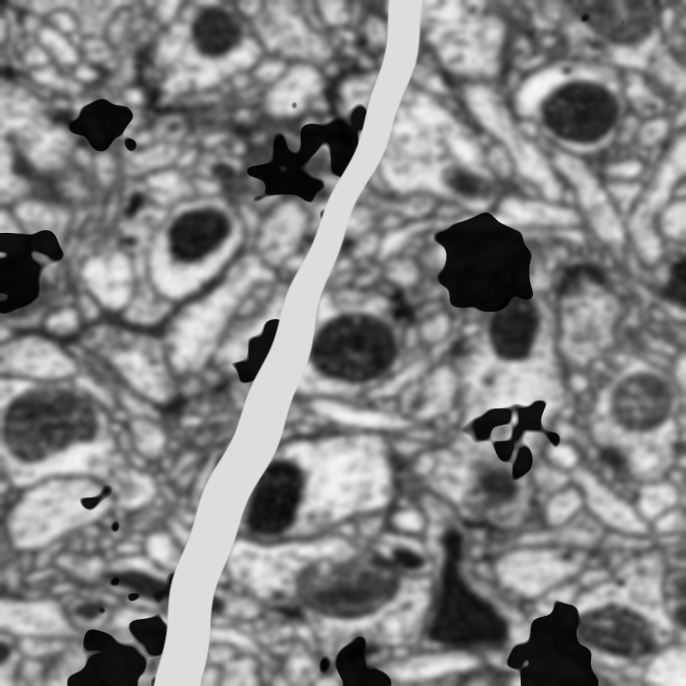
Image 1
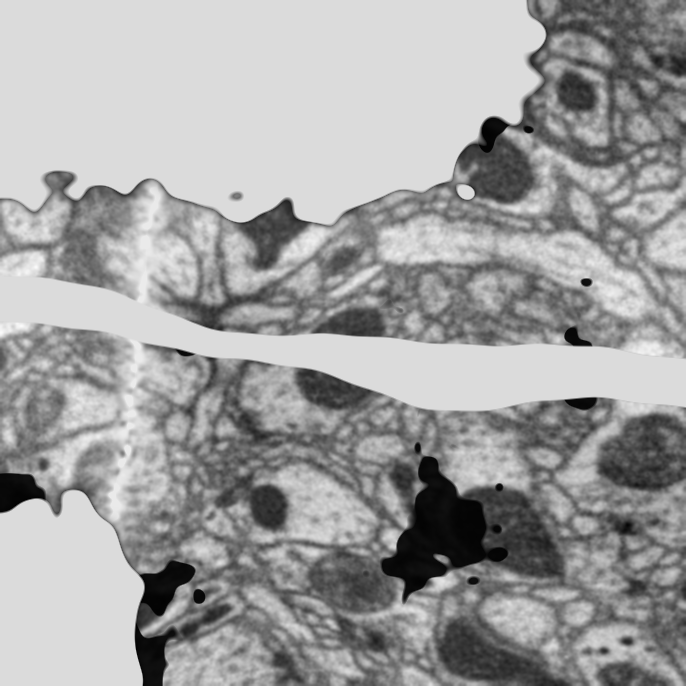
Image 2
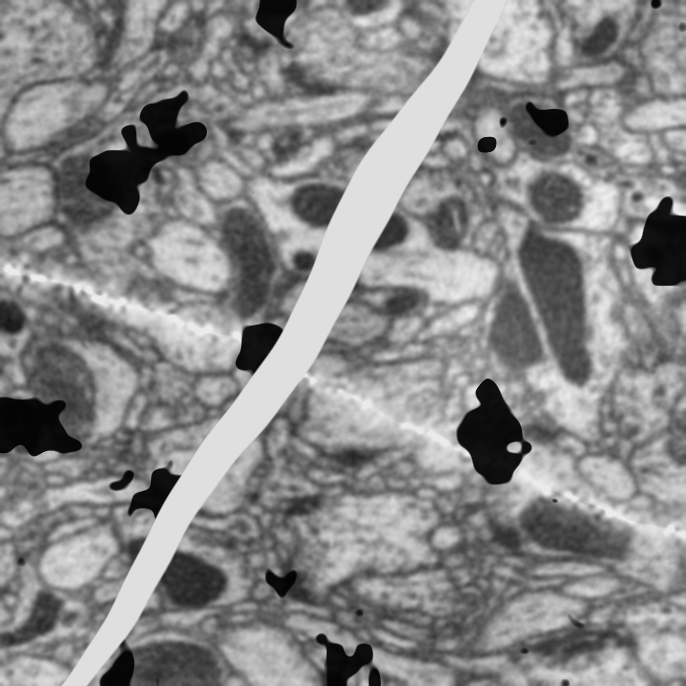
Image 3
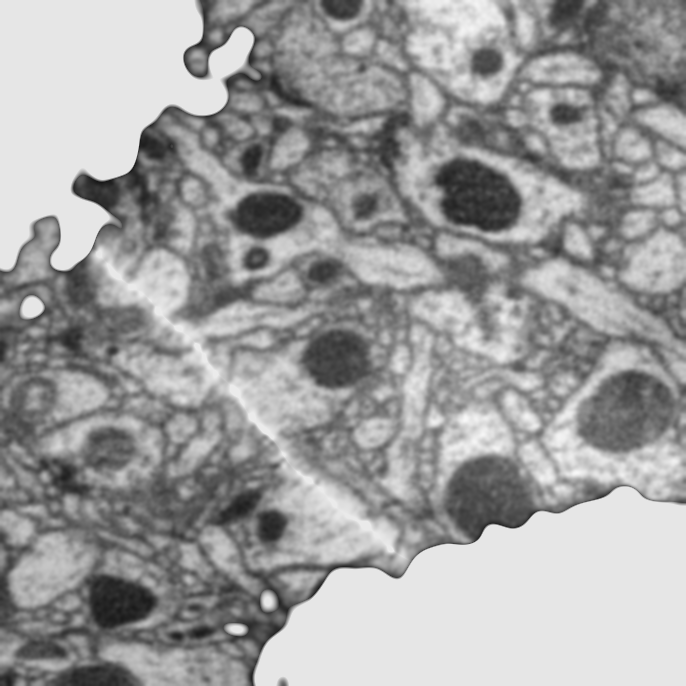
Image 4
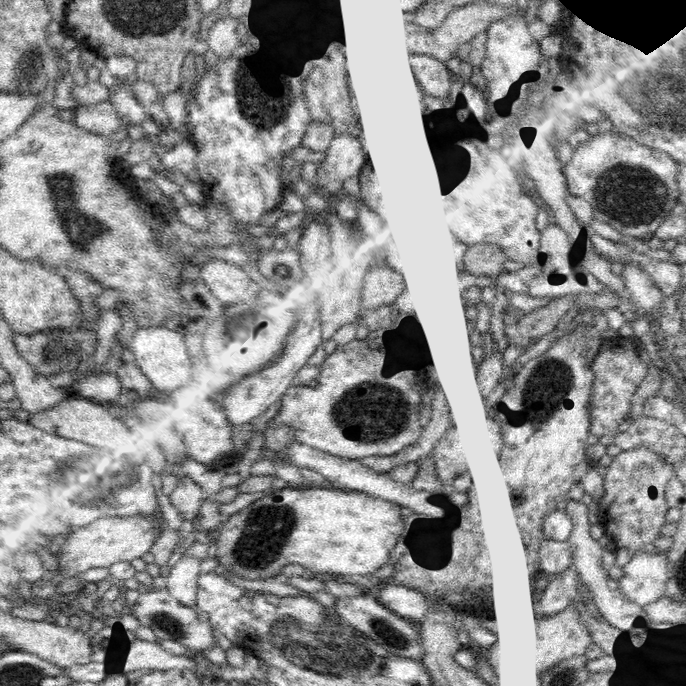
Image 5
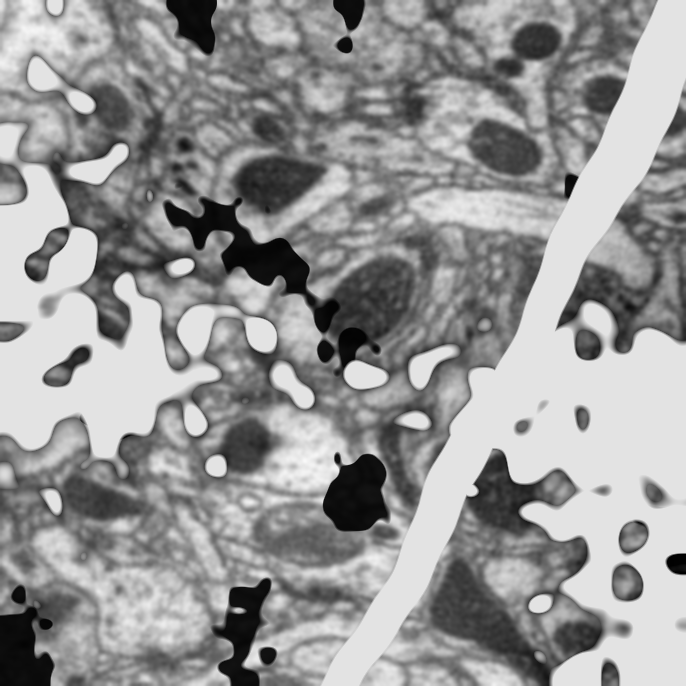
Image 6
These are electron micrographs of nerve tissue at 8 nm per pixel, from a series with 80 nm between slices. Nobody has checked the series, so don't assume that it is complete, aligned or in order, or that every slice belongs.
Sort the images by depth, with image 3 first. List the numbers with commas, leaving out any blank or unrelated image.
3, 4, 2, 6, 1, 5

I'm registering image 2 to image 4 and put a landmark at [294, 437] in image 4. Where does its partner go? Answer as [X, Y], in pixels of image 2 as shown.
[295, 443]

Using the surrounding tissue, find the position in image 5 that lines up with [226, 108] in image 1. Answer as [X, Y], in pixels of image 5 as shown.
[278, 194]

